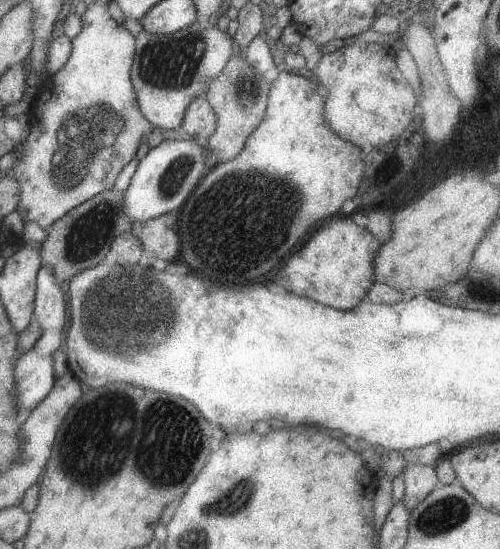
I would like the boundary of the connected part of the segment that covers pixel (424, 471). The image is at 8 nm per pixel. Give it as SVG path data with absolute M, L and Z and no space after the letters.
M408 463L403 470L403 478L406 487L402 499L410 510L439 486L436 469L421 463Z

